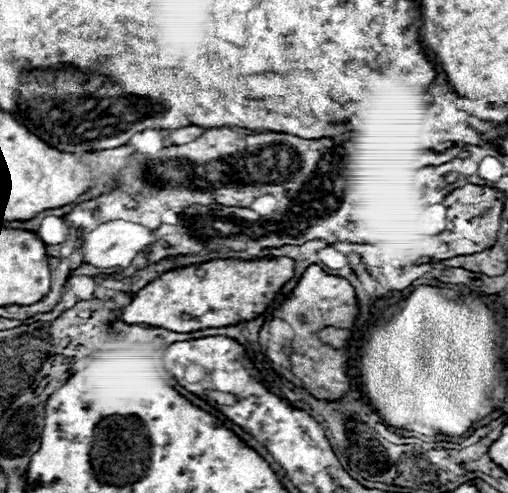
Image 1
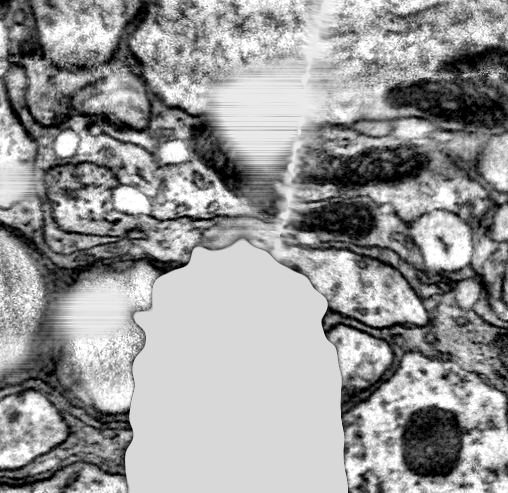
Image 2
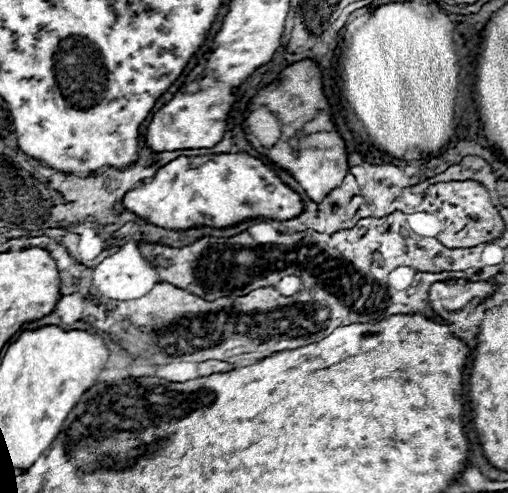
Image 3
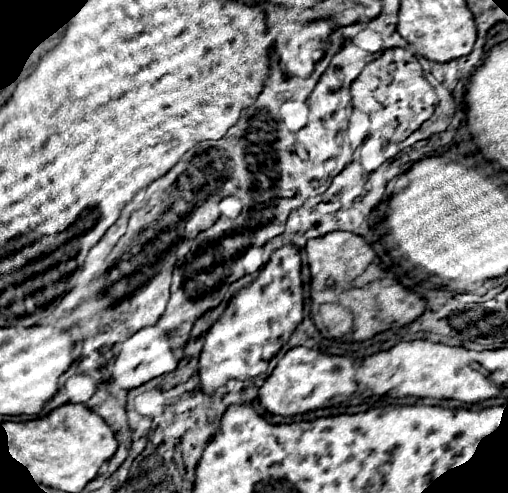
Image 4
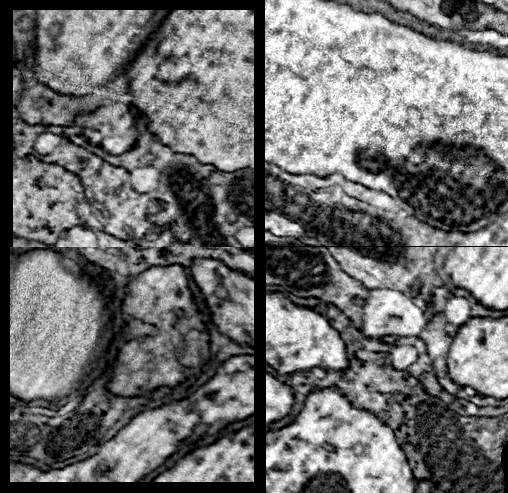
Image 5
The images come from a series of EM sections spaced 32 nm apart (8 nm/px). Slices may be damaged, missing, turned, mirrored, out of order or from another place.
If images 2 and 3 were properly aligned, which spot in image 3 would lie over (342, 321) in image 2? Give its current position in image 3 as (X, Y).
(210, 149)

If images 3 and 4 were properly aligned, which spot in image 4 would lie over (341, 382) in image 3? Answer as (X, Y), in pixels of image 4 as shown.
(171, 97)

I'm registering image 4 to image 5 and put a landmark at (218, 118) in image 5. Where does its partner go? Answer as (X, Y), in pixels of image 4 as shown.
(202, 95)

